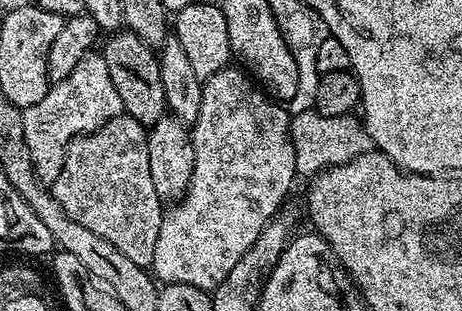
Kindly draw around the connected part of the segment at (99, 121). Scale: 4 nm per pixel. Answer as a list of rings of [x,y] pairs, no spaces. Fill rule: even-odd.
[[[91,53],[81,59],[64,81],[51,86],[44,101],[23,110],[24,141],[28,145],[28,153],[32,153],[38,182],[52,185],[56,177],[60,177],[60,169],[64,169],[66,146],[78,135],[89,135],[91,131],[100,129],[123,111],[120,93],[116,93],[116,85],[112,85],[112,77],[108,77],[104,57],[100,53]]]

